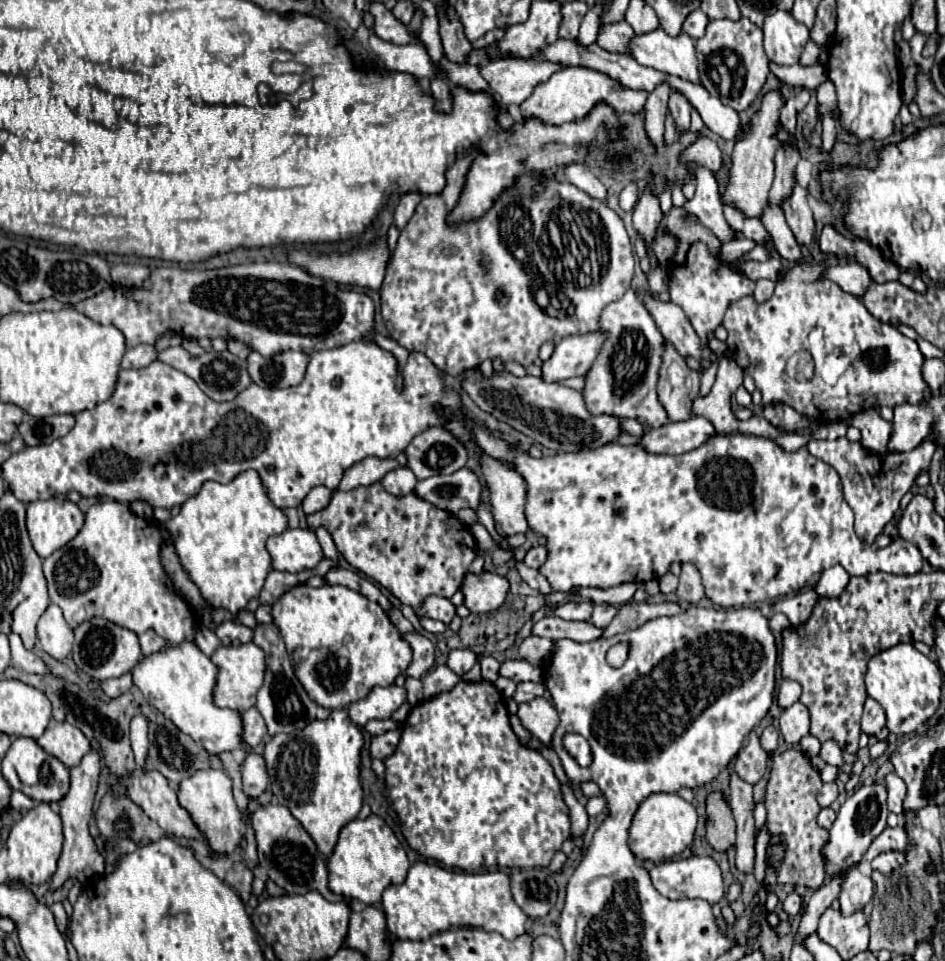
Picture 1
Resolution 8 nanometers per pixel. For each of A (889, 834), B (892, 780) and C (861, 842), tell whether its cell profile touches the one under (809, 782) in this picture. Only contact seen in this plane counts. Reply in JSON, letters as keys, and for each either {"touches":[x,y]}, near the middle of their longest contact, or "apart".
{"A":"apart","B":"apart","C":{"touches":[824,847]}}

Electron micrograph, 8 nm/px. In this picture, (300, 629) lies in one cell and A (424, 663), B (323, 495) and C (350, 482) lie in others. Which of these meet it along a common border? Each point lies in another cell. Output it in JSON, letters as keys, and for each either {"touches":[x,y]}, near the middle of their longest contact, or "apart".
{"A":{"touches":[410,650]},"B":"apart","C":"apart"}

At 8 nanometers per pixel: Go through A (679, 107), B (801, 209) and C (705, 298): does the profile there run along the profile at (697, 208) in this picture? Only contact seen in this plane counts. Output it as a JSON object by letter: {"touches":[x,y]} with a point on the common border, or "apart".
{"A":"apart","B":"apart","C":{"touches":[703,224]}}

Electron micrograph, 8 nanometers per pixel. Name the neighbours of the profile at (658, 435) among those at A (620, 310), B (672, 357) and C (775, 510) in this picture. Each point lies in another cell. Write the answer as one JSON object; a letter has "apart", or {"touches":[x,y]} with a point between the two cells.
{"A":{"touches":[657,425]},"B":{"touches":[681,420]},"C":{"touches":[674,453]}}

